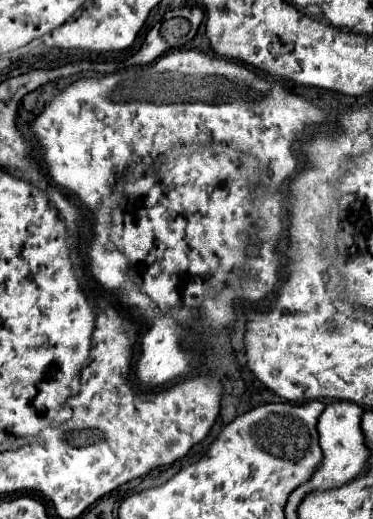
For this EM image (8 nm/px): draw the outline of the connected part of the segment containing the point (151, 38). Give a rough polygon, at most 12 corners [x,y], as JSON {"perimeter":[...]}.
{"perimeter":[[151,29],[133,57],[133,63],[147,65],[171,47],[161,39],[159,29]]}

